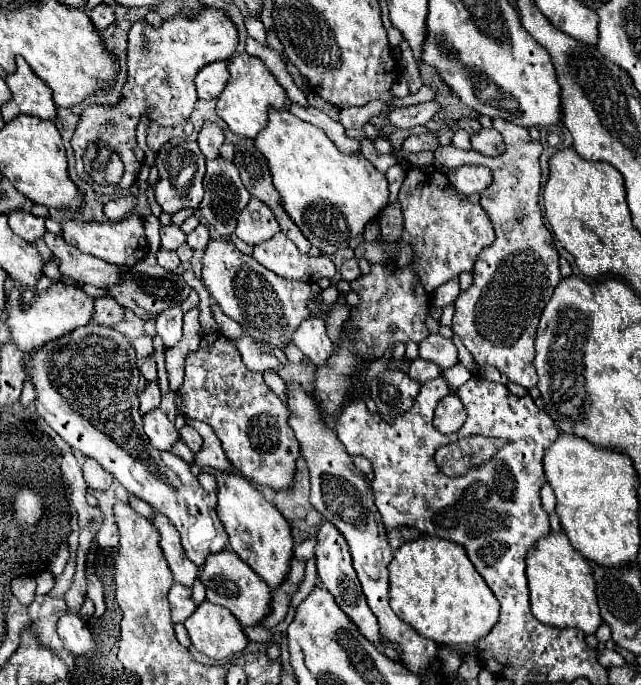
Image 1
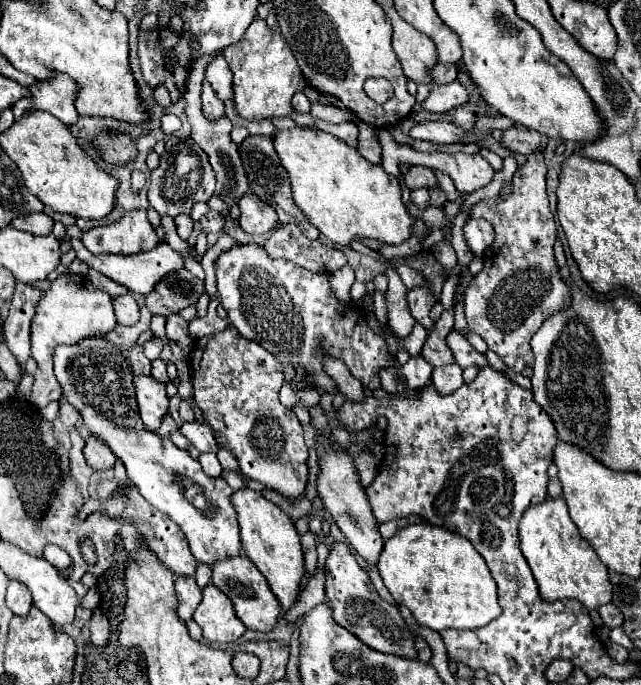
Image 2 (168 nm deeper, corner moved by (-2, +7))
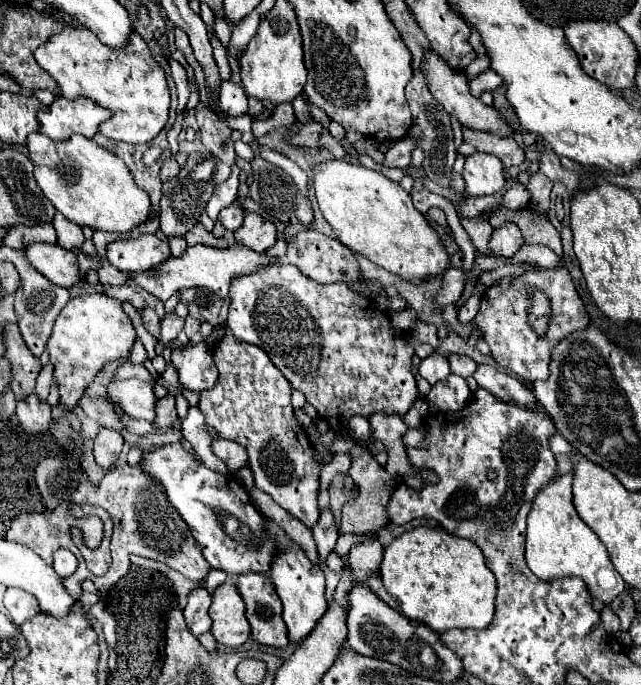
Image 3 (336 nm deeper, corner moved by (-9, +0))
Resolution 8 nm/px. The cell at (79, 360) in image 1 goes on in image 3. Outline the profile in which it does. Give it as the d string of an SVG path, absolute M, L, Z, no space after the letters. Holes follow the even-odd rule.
M181 443L149 449L141 459L141 469L163 487L169 503L187 523L195 541L203 549L205 561L213 569L221 569L235 575L247 571L269 571L275 547L263 531L261 513L255 509L249 493L243 489L243 485L237 483L235 477L227 477L207 469L201 461L187 453Z

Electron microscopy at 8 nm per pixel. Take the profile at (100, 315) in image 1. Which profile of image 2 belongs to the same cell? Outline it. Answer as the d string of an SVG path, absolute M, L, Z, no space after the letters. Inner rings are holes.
M128 292L126 296L118 296L114 298L114 310L116 310L116 318L118 318L118 324L124 324L124 326L132 326L140 320L140 308L134 300L134 296Z

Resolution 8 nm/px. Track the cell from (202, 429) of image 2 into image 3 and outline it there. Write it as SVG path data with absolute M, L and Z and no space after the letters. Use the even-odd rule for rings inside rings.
M217 437L217 439L213 439L211 449L213 449L213 453L229 467L231 473L237 471L239 467L243 467L243 465L247 463L247 453L245 453L245 449L243 449L241 445L237 445L237 443L233 443L233 441L227 441L227 439Z

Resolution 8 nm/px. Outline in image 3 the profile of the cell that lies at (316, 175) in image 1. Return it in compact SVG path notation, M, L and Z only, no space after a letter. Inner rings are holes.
M327 159L313 165L313 177L315 197L323 217L337 239L351 251L413 283L443 273L449 267L445 247L437 233L397 181L363 165L351 165L345 159Z

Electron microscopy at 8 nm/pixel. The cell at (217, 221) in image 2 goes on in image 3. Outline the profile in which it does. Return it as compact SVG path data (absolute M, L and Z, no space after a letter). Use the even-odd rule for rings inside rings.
M237 203L225 207L225 209L219 213L219 223L221 223L227 231L237 231L237 227L241 227L241 223L243 223L243 209L241 209Z

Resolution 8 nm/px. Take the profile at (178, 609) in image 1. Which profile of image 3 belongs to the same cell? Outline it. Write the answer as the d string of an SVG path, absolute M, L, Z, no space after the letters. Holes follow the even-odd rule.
M197 587L187 597L187 607L183 611L187 627L193 635L201 635L209 631L211 619L209 619L209 607L211 607L211 595L205 587Z

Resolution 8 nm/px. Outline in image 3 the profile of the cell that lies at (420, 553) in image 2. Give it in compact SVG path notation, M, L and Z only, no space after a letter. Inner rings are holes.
M417 527L395 537L393 543L385 549L379 575L385 589L395 597L395 601L399 601L403 615L407 615L413 621L425 623L435 633L445 633L451 629L483 631L493 621L497 583L493 579L493 573L485 567L481 549L477 549L469 539L449 535L445 529Z

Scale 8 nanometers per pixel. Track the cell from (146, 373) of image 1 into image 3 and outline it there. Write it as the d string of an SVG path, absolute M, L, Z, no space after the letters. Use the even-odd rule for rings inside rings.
M175 313L173 315L165 315L165 319L161 321L161 339L159 339L161 345L167 347L177 337L181 327L183 327L183 319L179 319Z

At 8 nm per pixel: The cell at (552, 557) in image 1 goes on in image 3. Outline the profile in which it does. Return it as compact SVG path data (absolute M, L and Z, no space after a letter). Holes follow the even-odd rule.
M571 473L553 479L543 491L537 493L537 499L533 499L533 509L527 517L525 561L541 581L581 577L591 597L599 599L603 605L609 605L625 589L625 581L611 565L607 547L601 539L597 539L597 533L593 533L591 527L577 519L577 511L573 511Z

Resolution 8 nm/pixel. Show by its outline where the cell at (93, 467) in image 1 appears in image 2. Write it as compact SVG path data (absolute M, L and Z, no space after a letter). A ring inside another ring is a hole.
M92 434L86 438L84 454L86 454L88 464L90 464L96 472L104 472L104 470L112 468L114 462L116 462L116 456L114 456L112 450L108 448L108 444L106 444L104 440L92 436Z

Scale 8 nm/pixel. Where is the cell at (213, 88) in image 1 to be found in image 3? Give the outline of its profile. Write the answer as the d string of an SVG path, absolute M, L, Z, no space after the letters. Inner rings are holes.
M227 79L227 81L221 83L219 105L221 105L223 113L227 113L229 117L245 115L245 111L247 111L247 95L241 89L241 85L237 85L233 79Z

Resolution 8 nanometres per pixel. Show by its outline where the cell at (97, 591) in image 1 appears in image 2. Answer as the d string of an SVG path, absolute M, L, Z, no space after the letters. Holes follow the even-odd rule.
M100 610L92 612L92 624L90 624L90 632L92 632L92 644L102 648L108 644L110 636L110 624L108 620L104 620Z

